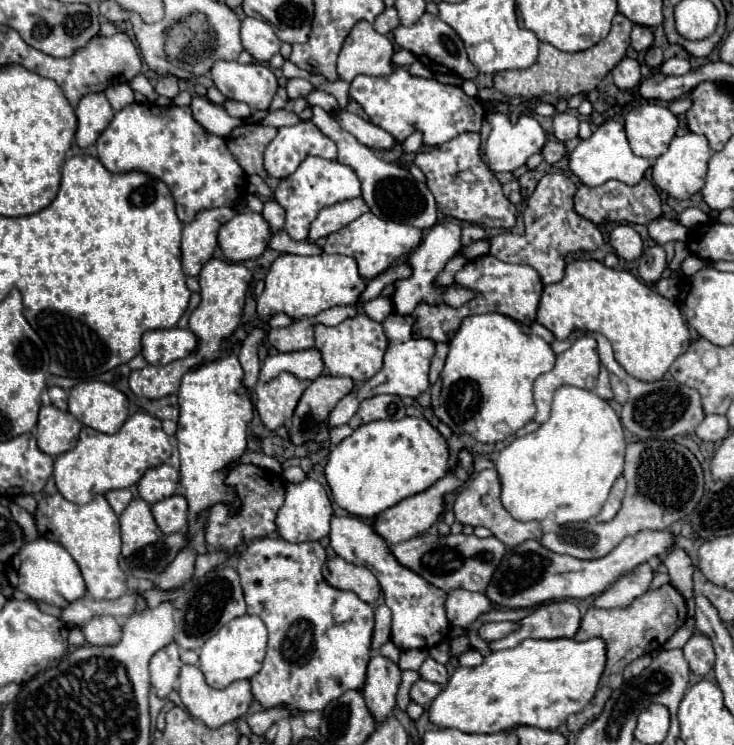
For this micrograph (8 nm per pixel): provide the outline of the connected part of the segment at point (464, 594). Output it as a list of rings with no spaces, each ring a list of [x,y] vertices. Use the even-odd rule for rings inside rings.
[[[450,590],[446,598],[446,616],[452,626],[470,626],[480,614],[492,610],[492,602],[484,598],[484,592],[470,592],[470,590]]]

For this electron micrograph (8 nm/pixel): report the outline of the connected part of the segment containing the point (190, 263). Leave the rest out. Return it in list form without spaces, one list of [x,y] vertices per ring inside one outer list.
[[[234,208],[200,210],[182,230],[182,268],[186,276],[198,276],[202,266],[212,258],[216,236],[224,222],[236,214]]]

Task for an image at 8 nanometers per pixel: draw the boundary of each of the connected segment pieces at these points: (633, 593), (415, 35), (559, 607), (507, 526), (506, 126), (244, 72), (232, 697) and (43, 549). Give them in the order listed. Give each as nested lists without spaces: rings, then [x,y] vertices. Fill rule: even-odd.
[[[650,562],[636,566],[630,574],[624,574],[616,584],[612,584],[604,594],[594,600],[596,608],[630,608],[630,604],[642,596],[654,578],[654,568]]]
[[[426,12],[412,26],[398,26],[394,30],[394,40],[400,48],[412,52],[434,74],[452,74],[462,80],[474,80],[478,76],[478,70],[474,68],[474,64],[466,56],[466,48],[464,48],[464,42],[460,40],[460,36],[434,14]]]
[[[554,602],[542,606],[520,620],[520,628],[508,634],[502,640],[488,642],[492,652],[502,648],[514,648],[526,638],[542,638],[542,640],[556,640],[556,638],[572,638],[580,628],[580,610],[568,602]]]
[[[494,468],[490,470],[482,470],[456,498],[456,504],[454,504],[454,514],[456,514],[456,520],[462,522],[462,524],[470,524],[470,526],[484,526],[488,530],[492,530],[492,534],[504,542],[506,546],[516,546],[524,540],[530,540],[530,538],[540,538],[542,536],[542,526],[540,522],[520,522],[520,520],[514,520],[502,506],[500,502],[500,480],[498,480],[498,474]]]
[[[494,112],[488,114],[486,120],[490,122],[490,134],[484,144],[484,156],[486,156],[486,166],[492,172],[514,172],[516,168],[524,166],[526,160],[532,154],[536,154],[546,142],[546,134],[542,126],[528,114],[520,114],[518,120],[512,122],[506,112]]]
[[[218,60],[210,70],[210,78],[226,98],[246,102],[252,110],[268,110],[278,88],[276,76],[262,64]]]
[[[182,666],[178,694],[182,698],[182,704],[190,712],[190,716],[194,720],[200,720],[208,728],[218,728],[218,726],[222,726],[226,722],[232,722],[232,720],[244,716],[246,710],[248,710],[248,706],[250,706],[250,702],[254,700],[248,680],[238,680],[238,682],[232,682],[230,686],[226,686],[222,690],[216,690],[216,688],[210,688],[206,684],[202,672],[196,666]]]
[[[36,538],[34,542],[26,542],[18,550],[14,560],[6,566],[6,578],[10,586],[26,592],[28,596],[36,600],[54,604],[58,608],[68,606],[68,602],[74,602],[76,598],[82,598],[86,594],[84,578],[74,558],[66,552],[64,546],[60,546],[58,542],[46,540],[46,538]]]

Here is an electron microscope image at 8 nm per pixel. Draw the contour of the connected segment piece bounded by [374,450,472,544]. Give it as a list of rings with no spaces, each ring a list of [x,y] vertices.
[[[462,450],[460,452],[460,462],[458,462],[458,470],[456,472],[450,472],[446,478],[438,480],[434,486],[430,486],[426,492],[420,492],[412,498],[406,498],[402,502],[398,502],[396,506],[380,512],[376,518],[374,518],[374,532],[378,536],[382,536],[388,544],[398,544],[398,542],[404,542],[404,540],[410,540],[422,532],[426,532],[434,522],[436,518],[444,512],[444,494],[456,490],[472,472],[472,454],[468,450]]]

